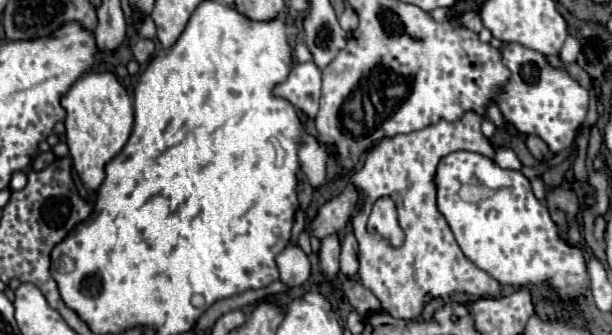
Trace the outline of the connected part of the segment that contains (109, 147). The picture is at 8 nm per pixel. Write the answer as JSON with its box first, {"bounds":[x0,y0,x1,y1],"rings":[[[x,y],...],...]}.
{"bounds":[61,72,133,192],"rings":[[[111,72],[87,74],[79,78],[63,96],[61,104],[67,110],[65,134],[75,170],[79,172],[83,184],[91,192],[97,192],[101,182],[105,180],[105,166],[121,152],[121,146],[125,146],[125,142],[129,140],[129,134],[133,130],[133,104],[125,88]]]}

